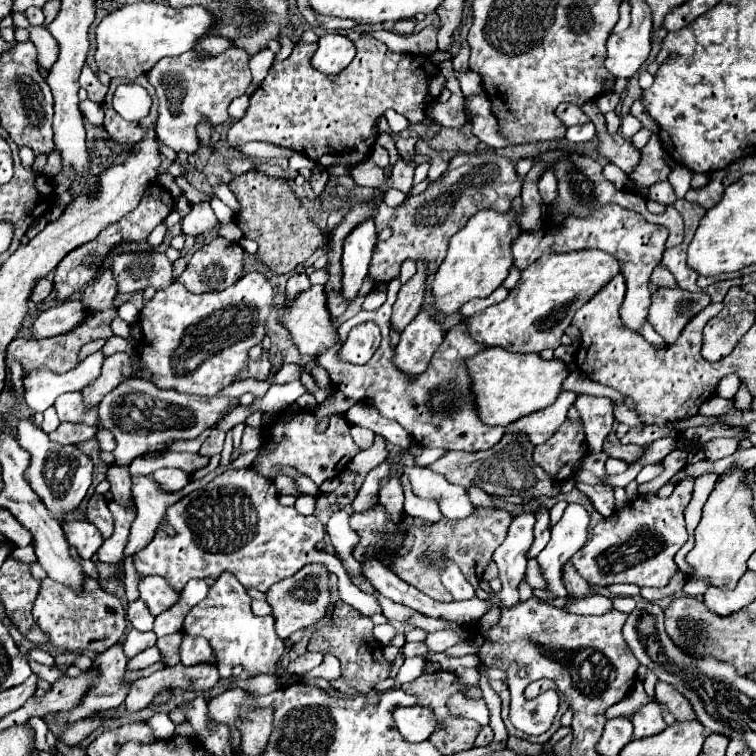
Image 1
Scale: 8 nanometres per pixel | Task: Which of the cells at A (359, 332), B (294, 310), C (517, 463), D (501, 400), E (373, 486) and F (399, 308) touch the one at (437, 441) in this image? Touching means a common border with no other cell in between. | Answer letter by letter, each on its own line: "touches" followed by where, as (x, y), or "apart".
A: touches (348, 336)
B: touches (330, 347)
C: touches (477, 451)
D: touches (472, 392)
E: apart
F: touches (392, 306)

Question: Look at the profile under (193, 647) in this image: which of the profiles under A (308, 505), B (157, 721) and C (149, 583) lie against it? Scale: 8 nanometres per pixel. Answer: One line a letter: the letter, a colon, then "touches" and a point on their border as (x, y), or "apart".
A: apart
B: apart
C: apart

